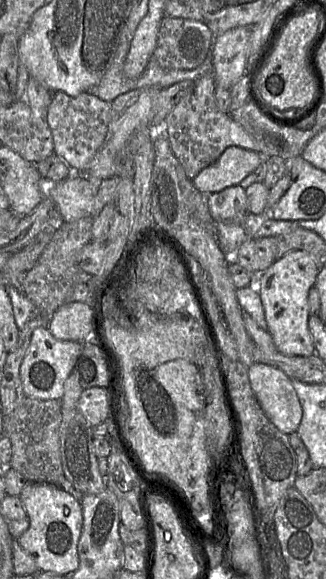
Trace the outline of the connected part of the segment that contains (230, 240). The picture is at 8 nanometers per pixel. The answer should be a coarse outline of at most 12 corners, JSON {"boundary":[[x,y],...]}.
{"boundary":[[249,213],[240,223],[216,223],[216,239],[230,262],[268,214]]}

